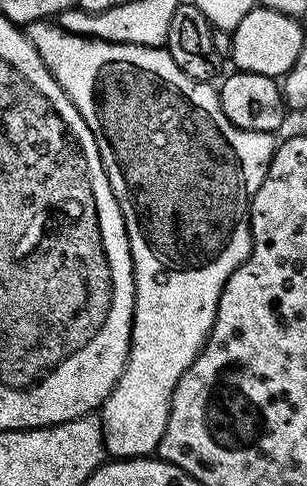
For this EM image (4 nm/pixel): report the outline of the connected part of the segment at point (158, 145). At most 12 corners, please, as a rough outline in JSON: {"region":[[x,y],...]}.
{"region":[[30,21],[137,288],[99,416],[158,452],[275,148],[164,47]]}

